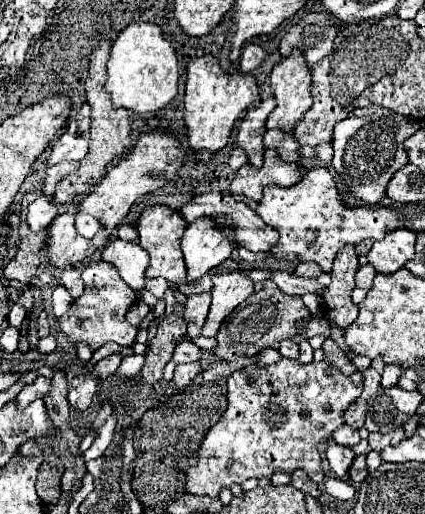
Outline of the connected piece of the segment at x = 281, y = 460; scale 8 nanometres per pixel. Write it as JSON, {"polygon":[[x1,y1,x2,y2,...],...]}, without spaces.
{"polygon":[[279,359,269,367,253,367,247,365,241,371,235,371,227,377,227,407,223,413,213,413,213,425,201,437,201,445,193,451,195,465,189,465,185,473,185,491,193,495,209,495,219,497,221,489,229,489,231,485,241,485,243,481,255,479,271,479,275,471,293,473,295,469,303,469,311,481,323,481,323,467,319,445,329,441,333,429,345,425,345,411,357,401,363,389,363,375,355,371,353,375,343,375,327,361,299,365,295,359]]}

